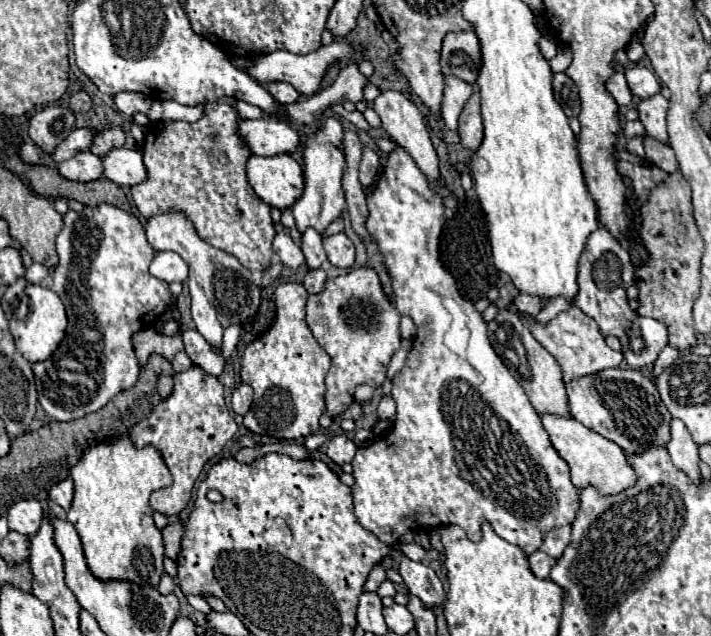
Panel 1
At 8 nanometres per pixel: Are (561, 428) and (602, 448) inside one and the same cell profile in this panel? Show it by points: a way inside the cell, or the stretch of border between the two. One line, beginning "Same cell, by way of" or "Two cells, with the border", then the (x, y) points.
Same cell, by way of (583, 436)

